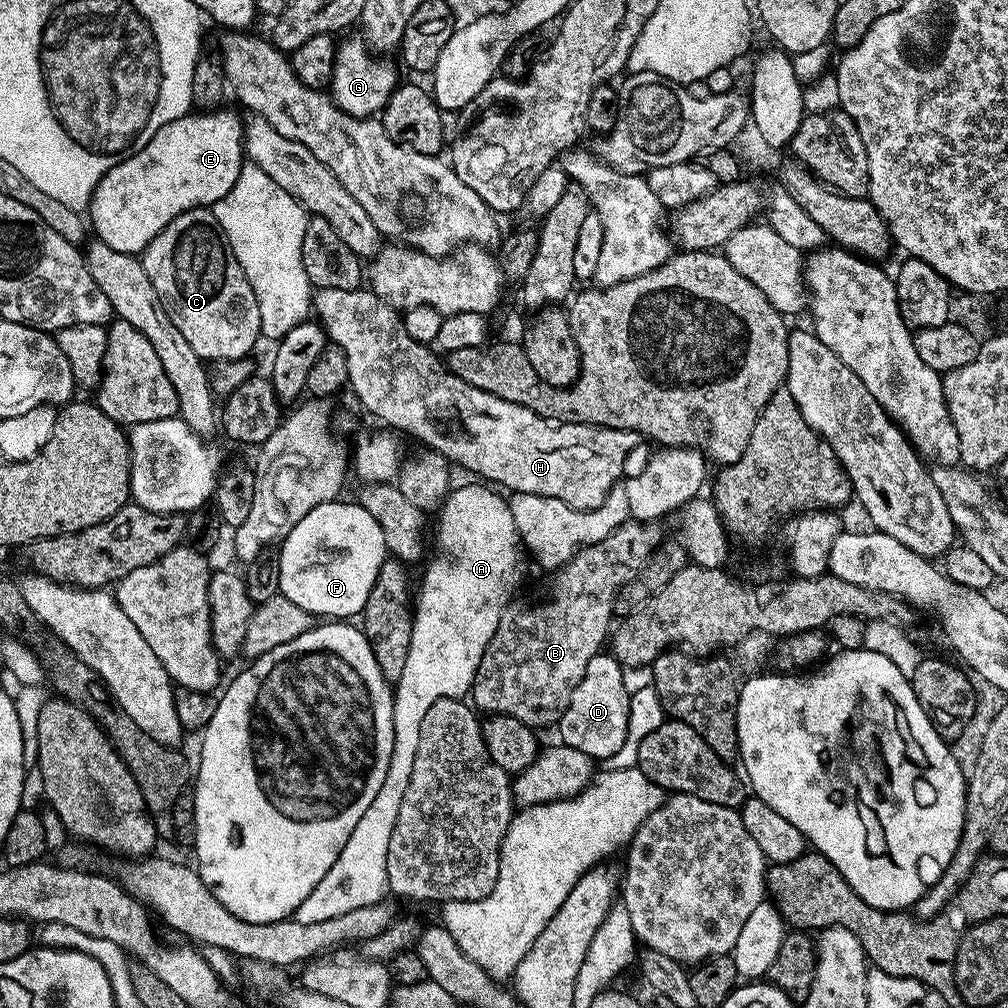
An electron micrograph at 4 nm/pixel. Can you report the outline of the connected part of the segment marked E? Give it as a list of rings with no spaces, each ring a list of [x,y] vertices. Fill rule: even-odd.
[[[204,110],[201,116],[189,114],[162,126],[141,152],[101,178],[86,209],[95,239],[106,242],[110,250],[136,256],[183,212],[208,208],[230,194],[246,163],[245,121],[222,111]]]

